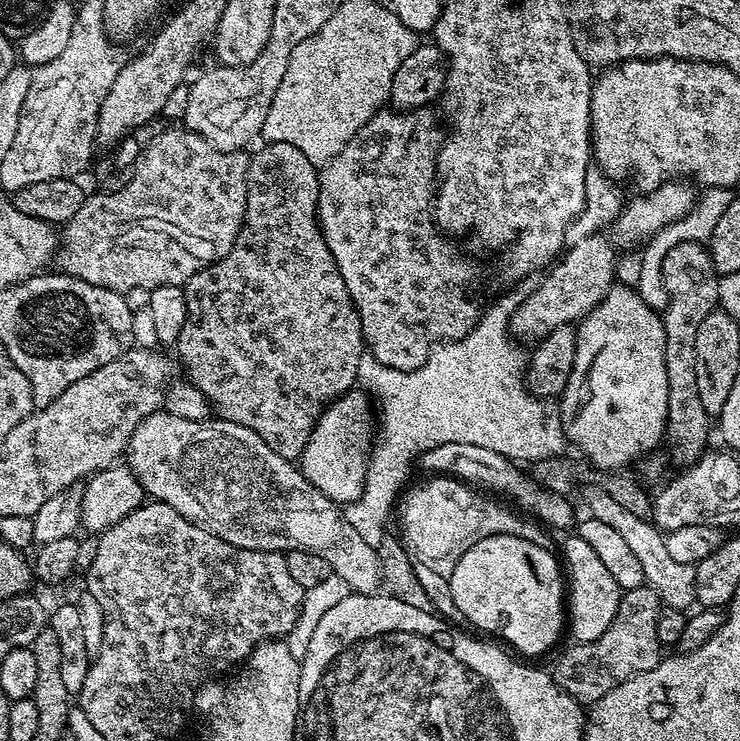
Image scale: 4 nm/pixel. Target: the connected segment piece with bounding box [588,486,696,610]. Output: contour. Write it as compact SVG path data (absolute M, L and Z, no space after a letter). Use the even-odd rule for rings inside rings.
M596 486L588 492L588 508L591 519L606 522L613 530L618 530L619 536L630 546L630 550L642 565L644 584L652 588L665 608L691 609L696 604L696 569L693 565L682 565L670 558L666 548L665 533L653 523L651 519L643 520L638 514L630 514L626 506L614 502L610 494L603 487Z

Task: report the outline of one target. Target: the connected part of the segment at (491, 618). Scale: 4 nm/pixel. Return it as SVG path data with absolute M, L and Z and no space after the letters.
M491 536L490 538L482 538L482 542L478 542L478 546L470 546L470 550L466 550L466 554L462 554L462 558L458 558L458 566L454 566L451 576L448 577L450 591L454 596L454 604L458 610L465 615L469 625L481 628L484 632L493 632L509 649L515 650L521 657L532 658L528 656L540 656L547 648L552 648L556 644L556 639L560 636L560 627L566 624L566 588L560 585L560 572L562 576L562 568L556 565L556 560L552 557L553 553L547 548L538 546L534 542L526 542L517 536Z

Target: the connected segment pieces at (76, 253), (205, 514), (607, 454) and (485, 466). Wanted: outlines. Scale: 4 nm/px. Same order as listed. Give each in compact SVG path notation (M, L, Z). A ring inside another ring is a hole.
M183 126L165 127L152 139L147 150L140 155L139 160L131 169L130 175L132 177L117 192L100 192L97 196L89 195L82 202L82 210L78 210L78 214L74 214L74 218L70 218L70 222L63 225L58 236L58 247L54 257L55 267L60 267L57 269L65 276L73 276L82 282L90 282L94 286L109 288L121 294L129 294L128 292L134 291L135 288L151 290L158 286L174 286L175 284L183 286L187 284L194 273L223 258L234 246L236 235L240 232L240 227L244 225L246 174L248 173L249 159L250 156L247 151L223 152L215 148L210 142L206 142L206 138L189 132Z
M161 410L147 416L134 430L126 449L126 464L153 501L169 504L191 524L210 530L210 534L230 542L230 546L285 554L305 548L326 558L333 573L345 580L353 593L372 594L381 587L377 553L370 550L362 534L346 522L341 505L320 493L293 461L274 454L274 450L270 450L254 430L246 430L246 426L219 418L187 420Z
M620 282L613 283L610 291L590 310L583 320L579 321L577 332L574 332L574 343L576 353L572 355L572 369L570 378L566 382L562 395L558 400L560 418L567 436L567 443L577 448L590 463L596 468L612 468L608 470L624 470L627 464L632 464L636 459L639 461L645 454L651 453L652 448L661 439L665 439L665 428L667 426L667 370L666 370L666 330L661 313L656 312L635 292L632 288Z
M448 442L446 445L434 446L428 452L420 454L419 462L425 468L425 473L454 476L457 480L465 481L473 486L479 485L481 489L489 493L503 494L517 509L531 514L549 529L568 528L572 524L572 504L568 501L567 495L549 492L529 473L528 477L520 469L523 467L517 461L508 459L492 449L486 449L485 446L468 445L466 442ZM500 492L505 492L505 494Z

